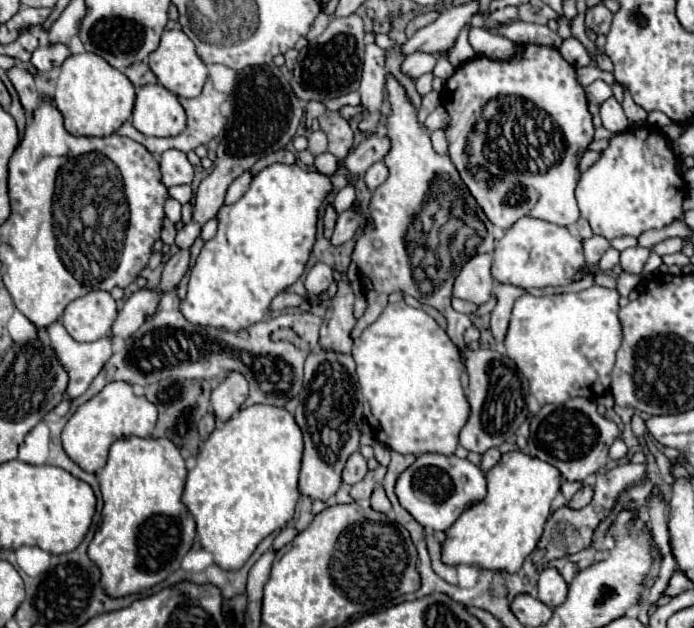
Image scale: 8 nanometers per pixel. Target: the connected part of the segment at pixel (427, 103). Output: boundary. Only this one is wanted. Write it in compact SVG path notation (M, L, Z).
M432 91L432 93L428 93L428 95L422 99L422 107L420 107L420 111L418 111L418 121L424 123L424 121L426 121L426 115L428 115L436 105L440 105L440 93L438 93L438 91Z

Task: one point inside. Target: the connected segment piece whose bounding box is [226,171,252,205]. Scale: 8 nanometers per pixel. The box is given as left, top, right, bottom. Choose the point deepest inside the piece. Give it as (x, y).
(238, 188)

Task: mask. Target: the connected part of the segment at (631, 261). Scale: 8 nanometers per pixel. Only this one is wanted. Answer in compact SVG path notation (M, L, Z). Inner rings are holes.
M630 247L630 249L624 249L620 253L620 265L626 273L634 273L634 275L642 275L644 279L648 279L650 275L644 275L644 263L648 261L648 255L650 255L650 249L648 247Z

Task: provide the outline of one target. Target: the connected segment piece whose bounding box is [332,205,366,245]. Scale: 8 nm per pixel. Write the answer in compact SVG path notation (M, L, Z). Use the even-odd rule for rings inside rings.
M350 207L348 211L340 213L338 215L338 221L336 221L336 229L334 229L334 235L332 235L332 243L334 245L342 245L346 243L348 239L354 237L354 233L358 229L366 227L366 215L360 215L358 207Z

